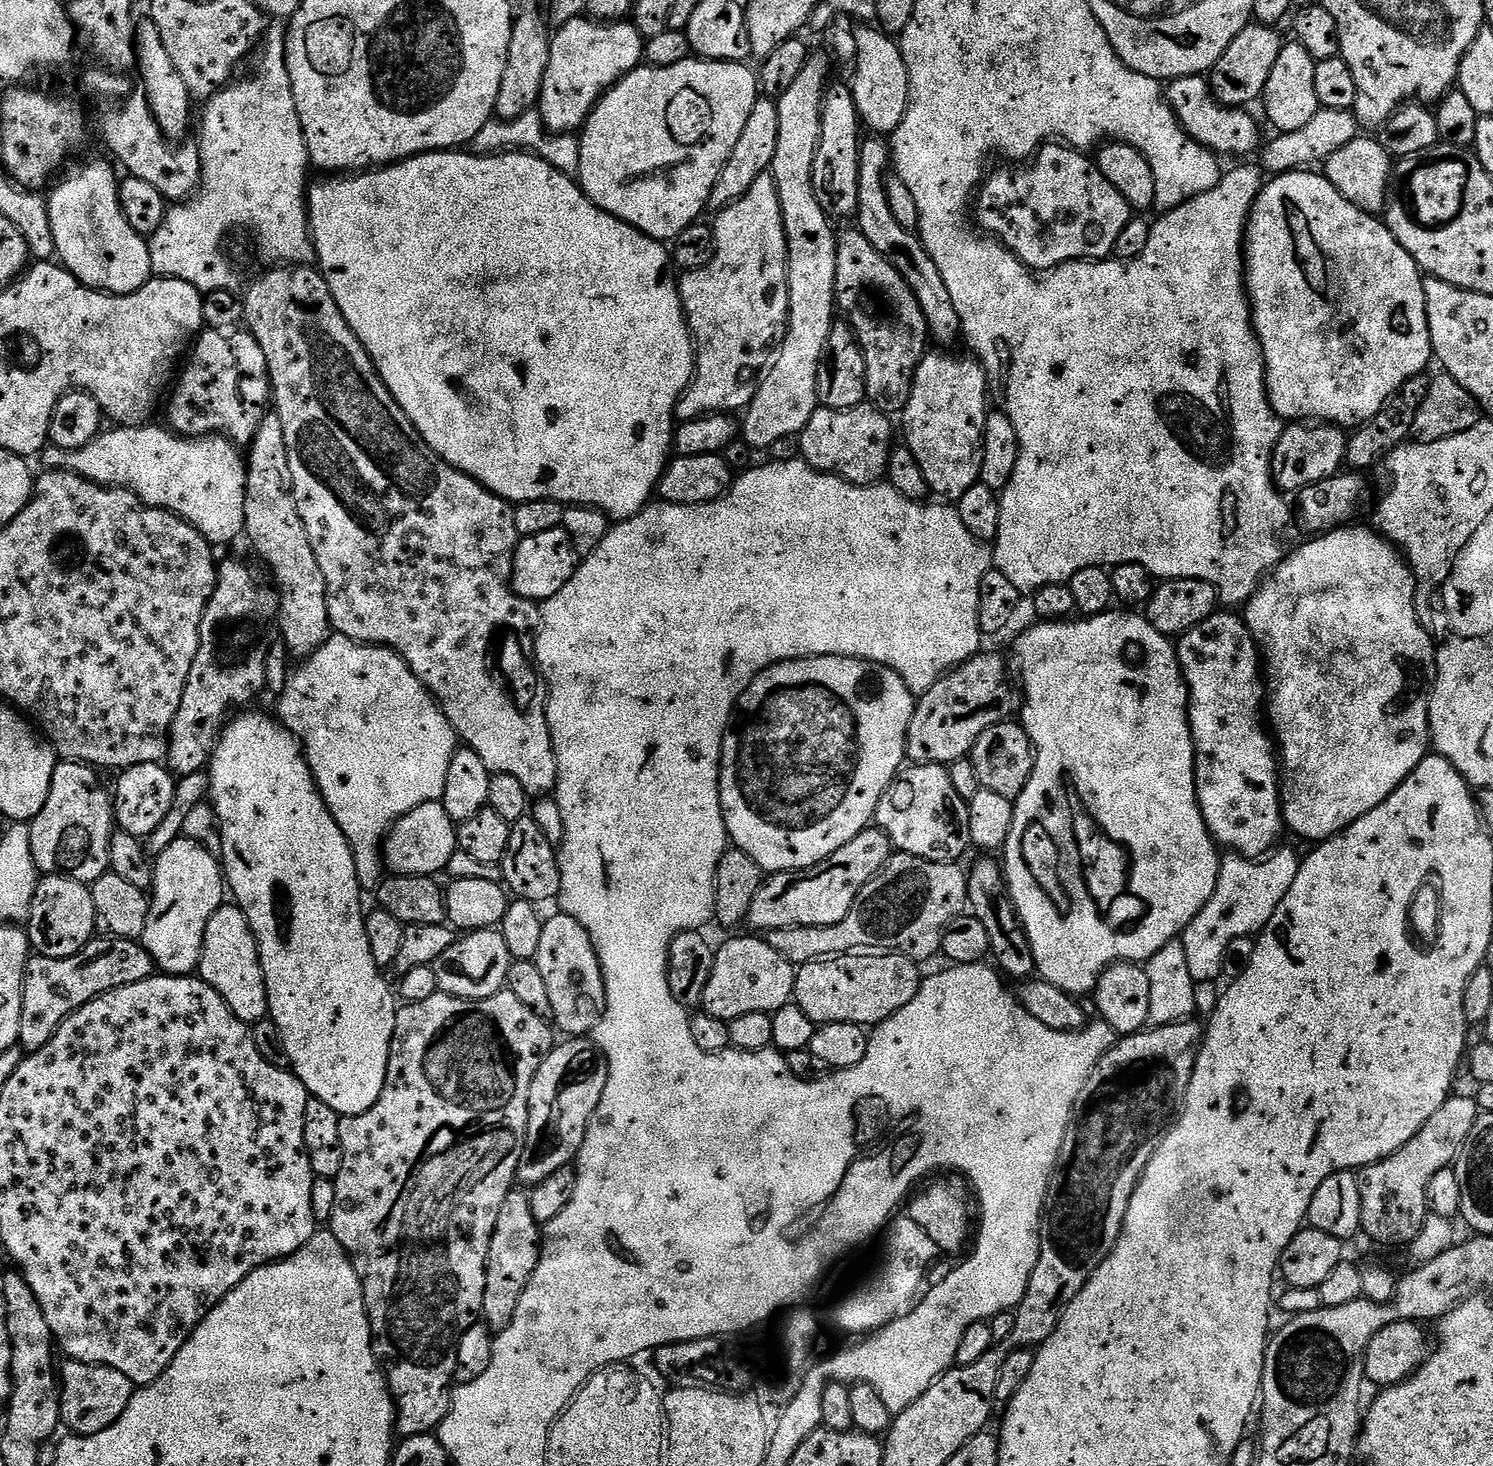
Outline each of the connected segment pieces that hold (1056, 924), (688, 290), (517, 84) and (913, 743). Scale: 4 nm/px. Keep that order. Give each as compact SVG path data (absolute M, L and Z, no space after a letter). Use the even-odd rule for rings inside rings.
M1136 610L1116 611L1076 618L1071 622L1036 622L1033 628L1026 629L1017 638L1012 648L1012 660L1010 656L1015 675L1017 672L1024 683L1018 720L1032 739L1036 761L1026 786L1012 806L1012 825L1002 849L1004 882L1008 897L1016 907L1016 916L1030 942L1036 972L1047 983L1052 983L1073 998L1087 997L1109 964L1147 962L1158 950L1169 947L1209 902L1222 861L1219 847L1209 834L1196 801L1196 751L1192 748L1192 731L1188 725L1188 687L1184 685L1176 648L1169 637L1150 626L1147 615L1140 613L1139 616Z
M770 174L760 176L758 182L754 182L754 186L750 186L750 190L746 190L746 194L742 194L742 198L738 198L733 204L728 204L725 208L719 209L717 216L720 217L717 218L716 224L714 223L716 253L710 262L710 266L706 266L702 270L683 273L678 280L680 300L684 303L684 315L688 317L688 328L692 332L692 339L696 345L696 375L693 376L692 383L689 384L688 389L684 391L683 396L676 403L675 419L680 422L697 420L705 414L732 414L735 413L735 408L740 408L739 410L747 409L748 403L756 393L754 381L761 369L769 363L770 357L773 355L778 341L783 337L788 323L788 243L786 242L786 230L782 222L782 206L778 202L778 186L774 182L774 178Z
M524 12L521 16L519 13L515 17L508 47L506 70L502 74L502 86L498 86L495 115L501 120L513 120L533 111L539 105L542 78L546 78L546 66L550 62L549 25L546 23L545 17L541 16L536 12Z
M985 651L971 656L964 664L959 664L945 674L932 689L917 699L916 709L908 727L907 759L913 765L953 764L971 753L978 742L982 730L1005 723L1008 716L1017 711L1018 692L1008 681L1010 668L1000 656ZM1005 664L1005 665L1004 665Z

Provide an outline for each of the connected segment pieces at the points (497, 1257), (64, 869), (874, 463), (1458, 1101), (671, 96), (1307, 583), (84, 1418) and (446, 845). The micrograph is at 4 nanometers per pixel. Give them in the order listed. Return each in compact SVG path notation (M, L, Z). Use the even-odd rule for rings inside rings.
M513 1190L506 1194L506 1202L502 1202L502 1211L498 1213L498 1223L494 1226L494 1238L490 1238L490 1254L486 1262L486 1294L482 1320L493 1333L498 1334L503 1328L510 1326L514 1310L518 1310L518 1302L522 1302L522 1294L540 1261L541 1243L542 1226L536 1221L534 1214L530 1214L528 1192Z
M75 762L57 763L52 781L50 794L46 798L46 806L30 821L30 850L34 854L37 873L50 876L69 876L78 882L91 886L104 873L109 871L110 842L114 831L114 813L112 811L113 793L104 789L100 781L101 773L91 764Z
M865 402L850 410L834 410L817 407L815 414L806 422L804 431L800 433L800 456L807 464L818 472L827 472L839 476L847 484L875 484L885 479L888 470L888 459L894 447L892 441L892 424L885 413L879 412L871 404Z
M1453 1094L1445 1104L1438 1106L1430 1122L1426 1122L1426 1126L1422 1126L1406 1146L1402 1146L1402 1150L1359 1169L1356 1181L1358 1194L1362 1194L1360 1226L1363 1235L1380 1244L1404 1246L1411 1245L1412 1240L1418 1238L1422 1222L1430 1215L1426 1186L1430 1186L1438 1170L1455 1165L1466 1138L1470 1138L1470 1130L1474 1130L1477 1115L1476 1101L1471 1095Z
M689 58L678 62L678 66L662 66L661 68L641 66L635 68L633 72L626 73L614 87L608 89L600 97L578 136L580 141L578 183L580 189L586 194L586 198L590 198L594 206L606 210L614 218L642 230L650 238L661 242L675 240L678 234L682 234L682 230L697 223L703 217L700 215L708 208L708 199L714 190L714 182L718 182L718 174L722 174L726 166L726 158L730 158L734 146L738 146L738 138L742 138L742 130L746 127L746 118L750 118L750 110L754 110L754 102L758 99L758 76L753 69L751 72L748 66L744 62Z
M1341 526L1333 531L1317 535L1309 544L1304 544L1301 548L1296 548L1287 553L1284 559L1280 561L1277 568L1273 568L1268 573L1266 579L1257 588L1255 594L1243 605L1242 619L1244 625L1250 630L1250 634L1256 640L1256 646L1260 650L1262 657L1262 672L1266 677L1266 720L1270 725L1271 735L1274 737L1275 743L1278 745L1278 760L1282 765L1282 783L1280 786L1280 807L1284 813L1284 823L1287 831L1293 832L1296 836L1301 836L1304 840L1312 840L1311 842L1323 842L1329 840L1332 836L1337 836L1339 832L1344 831L1352 825L1358 818L1362 818L1370 810L1374 810L1374 806L1378 806L1384 799L1395 790L1400 783L1407 778L1413 770L1418 766L1418 762L1422 762L1425 756L1430 752L1430 737L1428 734L1428 693L1430 691L1430 669L1433 667L1436 658L1437 645L1432 644L1432 636L1426 629L1420 625L1420 616L1416 613L1416 584L1417 577L1411 568L1402 559L1402 553L1399 548L1388 543L1379 532L1368 528L1356 528L1357 526Z
M65 1363L62 1368L60 1389L60 1418L69 1433L78 1436L93 1436L106 1430L119 1418L130 1402L134 1386L126 1374L118 1374L113 1368L102 1368L99 1364Z
M426 802L422 806L410 810L410 814L401 816L400 819L393 824L392 829L388 831L382 849L385 865L398 876L439 877L439 872L443 873L445 869L447 869L450 858L458 850L456 847L457 827L457 824L450 818L450 814L446 814L443 803Z

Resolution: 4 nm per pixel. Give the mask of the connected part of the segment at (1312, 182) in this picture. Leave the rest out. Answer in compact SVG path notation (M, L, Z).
M1295 170L1273 175L1263 185L1252 204L1244 229L1244 287L1247 289L1248 305L1252 308L1252 329L1260 339L1264 355L1264 381L1268 387L1268 401L1276 415L1285 422L1323 422L1339 424L1345 430L1355 429L1370 418L1374 418L1384 408L1385 402L1395 394L1410 378L1421 375L1428 363L1433 363L1430 326L1426 318L1425 277L1414 258L1396 241L1392 231L1383 219L1371 212L1363 212L1354 206L1338 190L1334 190L1325 176L1319 171Z

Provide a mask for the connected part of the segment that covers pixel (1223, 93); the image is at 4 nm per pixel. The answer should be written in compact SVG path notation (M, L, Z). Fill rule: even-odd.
M1249 22L1226 46L1226 54L1218 58L1218 62L1210 73L1212 96L1226 108L1247 109L1261 99L1266 92L1266 82L1270 79L1270 70L1274 70L1274 61L1282 50L1285 41L1276 33L1275 27L1266 24Z

